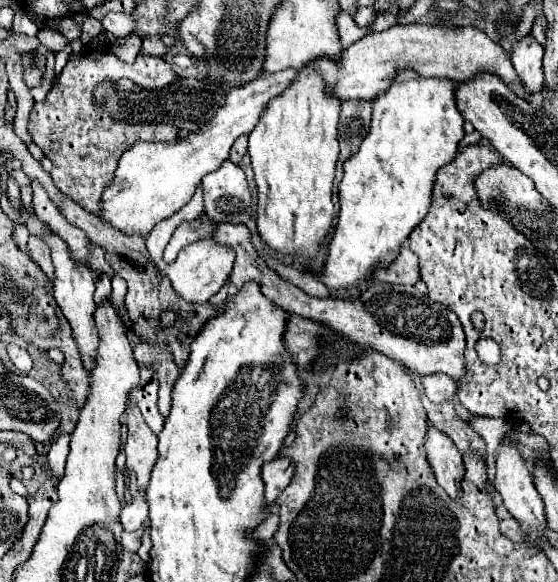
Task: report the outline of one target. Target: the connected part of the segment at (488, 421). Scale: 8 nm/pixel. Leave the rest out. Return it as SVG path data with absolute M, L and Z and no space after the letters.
M473 416L469 426L479 430L479 436L487 444L487 462L495 462L495 452L503 442L503 436L511 430L511 424L503 418L489 418L489 416Z

